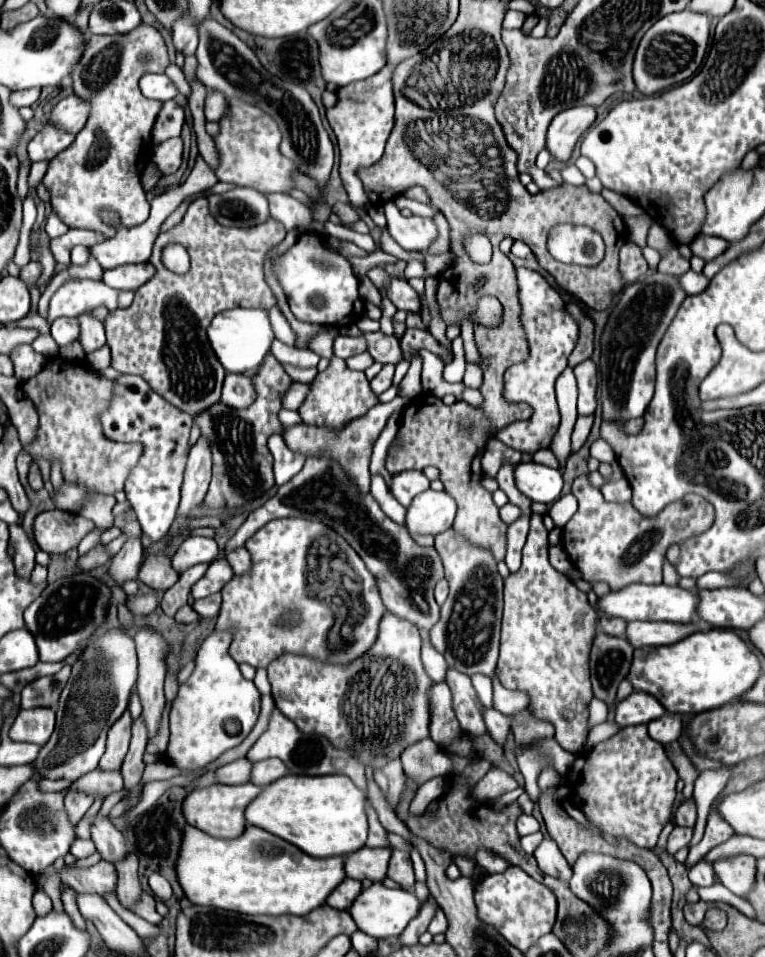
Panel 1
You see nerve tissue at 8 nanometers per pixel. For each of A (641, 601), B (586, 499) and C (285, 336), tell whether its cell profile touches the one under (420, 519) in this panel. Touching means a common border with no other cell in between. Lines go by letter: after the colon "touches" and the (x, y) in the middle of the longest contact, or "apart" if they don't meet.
A: apart
B: apart
C: apart

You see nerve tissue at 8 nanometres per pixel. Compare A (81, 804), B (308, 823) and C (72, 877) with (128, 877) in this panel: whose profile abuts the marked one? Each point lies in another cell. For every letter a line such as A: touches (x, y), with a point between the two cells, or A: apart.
A: apart
B: apart
C: touches (116, 877)

